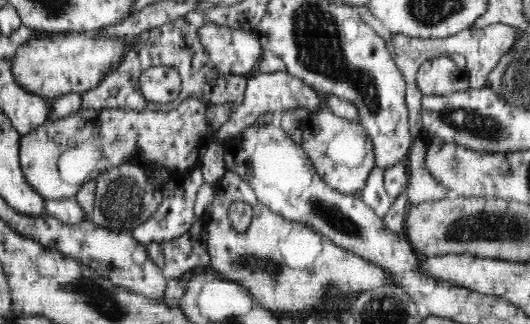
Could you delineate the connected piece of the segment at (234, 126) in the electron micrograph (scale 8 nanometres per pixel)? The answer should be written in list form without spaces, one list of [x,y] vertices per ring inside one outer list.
[[[276,71],[275,73],[253,73],[247,79],[243,103],[229,115],[227,122],[222,123],[217,131],[217,143],[222,145],[234,144],[237,138],[242,135],[243,129],[249,127],[261,113],[271,112],[280,115],[287,110],[305,108],[309,112],[316,112],[321,109],[323,95],[319,94],[302,79],[291,75],[287,71]]]

